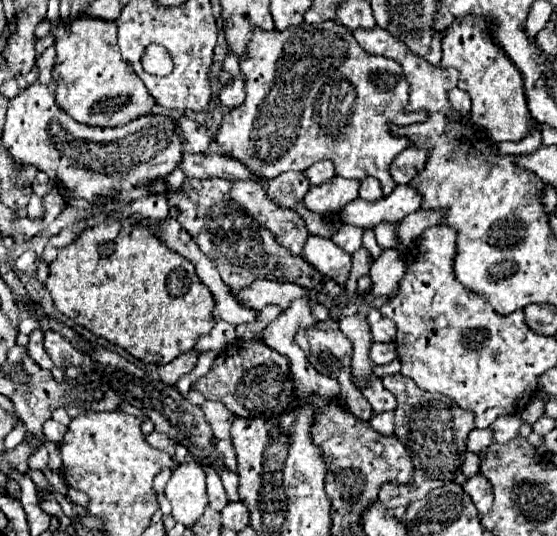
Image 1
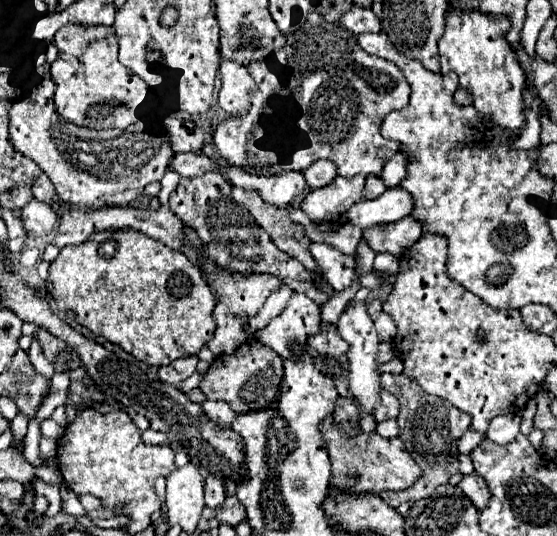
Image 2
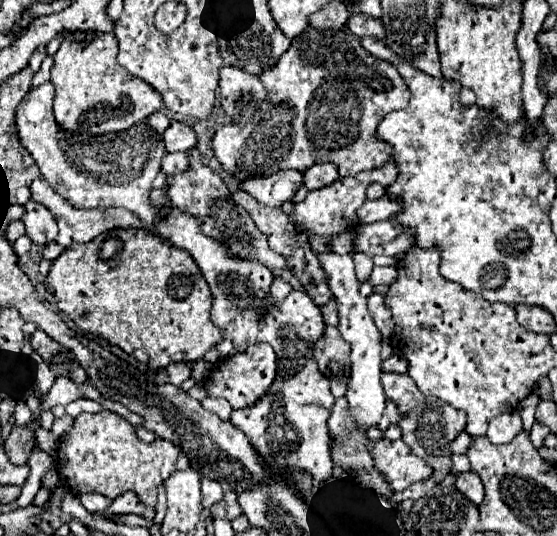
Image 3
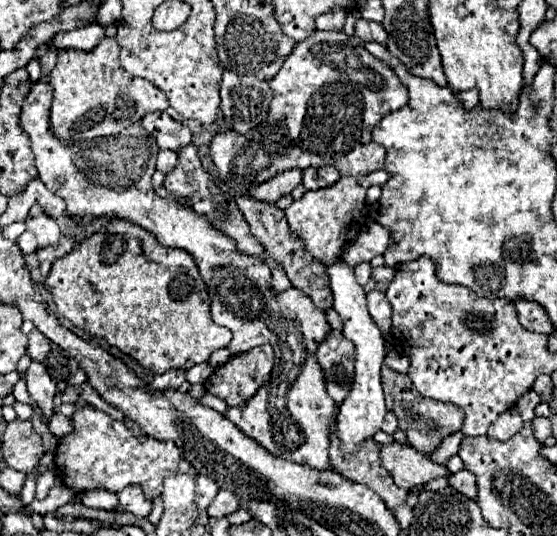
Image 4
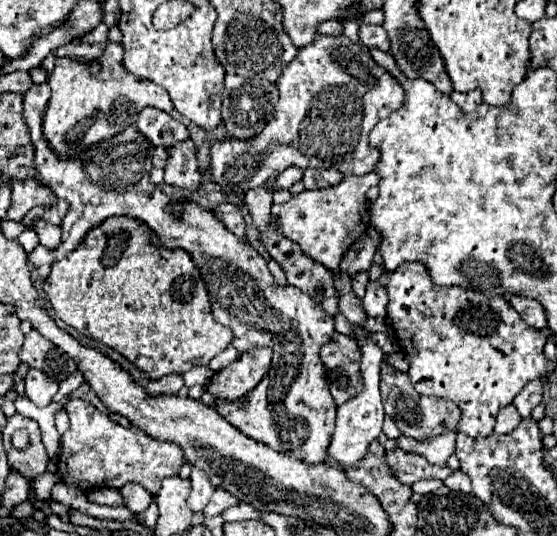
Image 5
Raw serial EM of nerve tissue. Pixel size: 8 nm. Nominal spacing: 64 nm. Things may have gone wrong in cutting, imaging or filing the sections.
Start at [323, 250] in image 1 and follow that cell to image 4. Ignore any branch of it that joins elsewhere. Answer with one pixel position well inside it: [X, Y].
[361, 415]

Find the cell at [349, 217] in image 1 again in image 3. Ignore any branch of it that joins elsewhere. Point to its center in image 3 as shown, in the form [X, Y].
[387, 207]

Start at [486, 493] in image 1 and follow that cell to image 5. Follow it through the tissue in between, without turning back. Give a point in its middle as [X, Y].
[460, 482]

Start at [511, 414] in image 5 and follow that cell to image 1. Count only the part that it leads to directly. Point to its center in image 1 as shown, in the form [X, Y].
[506, 428]

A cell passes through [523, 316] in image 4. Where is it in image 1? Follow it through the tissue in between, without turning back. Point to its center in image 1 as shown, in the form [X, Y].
[547, 320]

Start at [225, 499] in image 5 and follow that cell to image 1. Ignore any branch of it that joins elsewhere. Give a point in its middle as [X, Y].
[236, 516]

